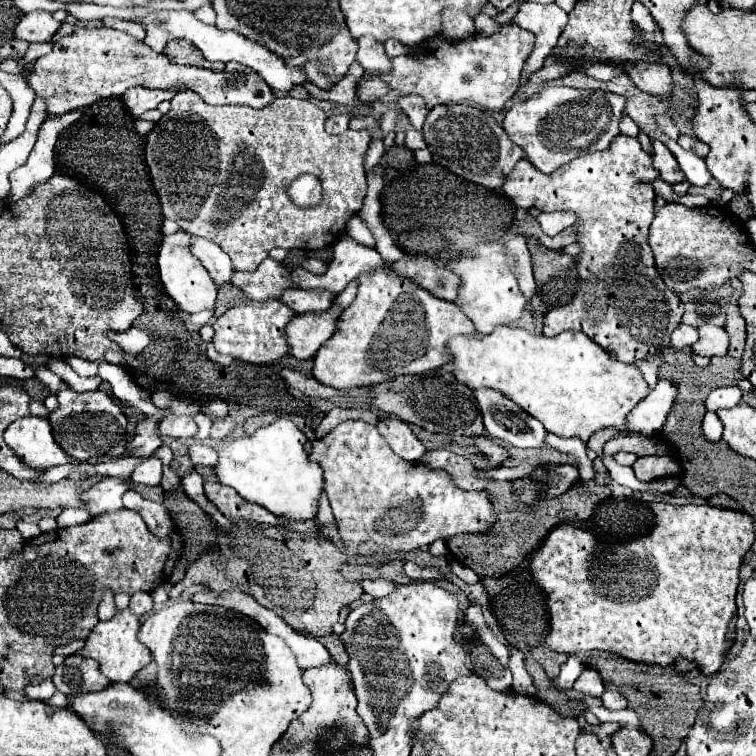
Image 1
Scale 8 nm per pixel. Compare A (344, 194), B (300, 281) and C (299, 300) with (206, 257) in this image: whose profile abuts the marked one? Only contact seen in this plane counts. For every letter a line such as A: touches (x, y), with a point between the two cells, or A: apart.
A: touches (217, 245)
B: apart
C: apart

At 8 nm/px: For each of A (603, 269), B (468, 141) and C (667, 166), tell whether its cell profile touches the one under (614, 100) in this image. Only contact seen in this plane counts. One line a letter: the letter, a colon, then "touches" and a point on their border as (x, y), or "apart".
A: touches (568, 161)
B: touches (511, 140)
C: apart

